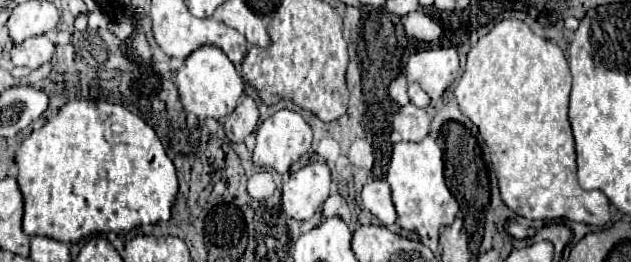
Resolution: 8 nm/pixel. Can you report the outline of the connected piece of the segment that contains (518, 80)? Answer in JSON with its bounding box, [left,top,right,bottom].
[453,19,611,227]

